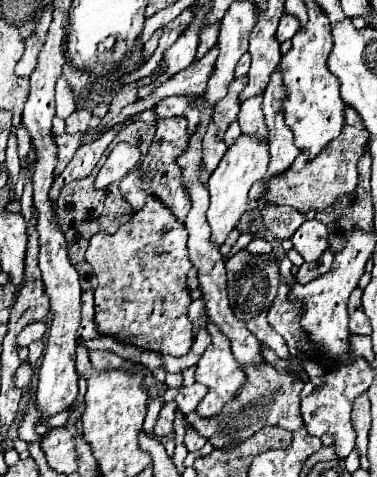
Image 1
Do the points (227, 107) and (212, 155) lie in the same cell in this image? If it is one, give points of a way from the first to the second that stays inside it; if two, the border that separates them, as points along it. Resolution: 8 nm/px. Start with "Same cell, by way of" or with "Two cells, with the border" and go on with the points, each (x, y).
Two cells, with the border (212, 120), (217, 124), (217, 127), (219, 128), (218, 136), (220, 138), (223, 138)

